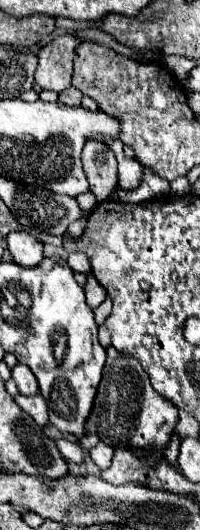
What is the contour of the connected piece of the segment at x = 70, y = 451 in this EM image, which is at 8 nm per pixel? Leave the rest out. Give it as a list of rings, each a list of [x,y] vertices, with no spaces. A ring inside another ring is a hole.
[[[64,438],[56,440],[55,443],[57,447],[59,447],[61,455],[63,455],[67,461],[73,461],[73,463],[79,463],[79,465],[83,463],[85,455],[83,455],[79,443],[71,443],[71,441],[67,441],[67,439]]]

